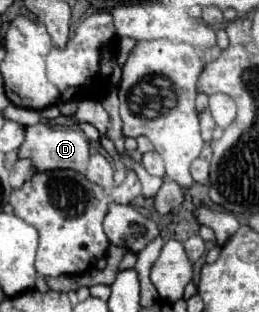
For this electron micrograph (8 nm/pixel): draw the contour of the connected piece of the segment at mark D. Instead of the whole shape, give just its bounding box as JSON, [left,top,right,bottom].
[17,124,89,172]

